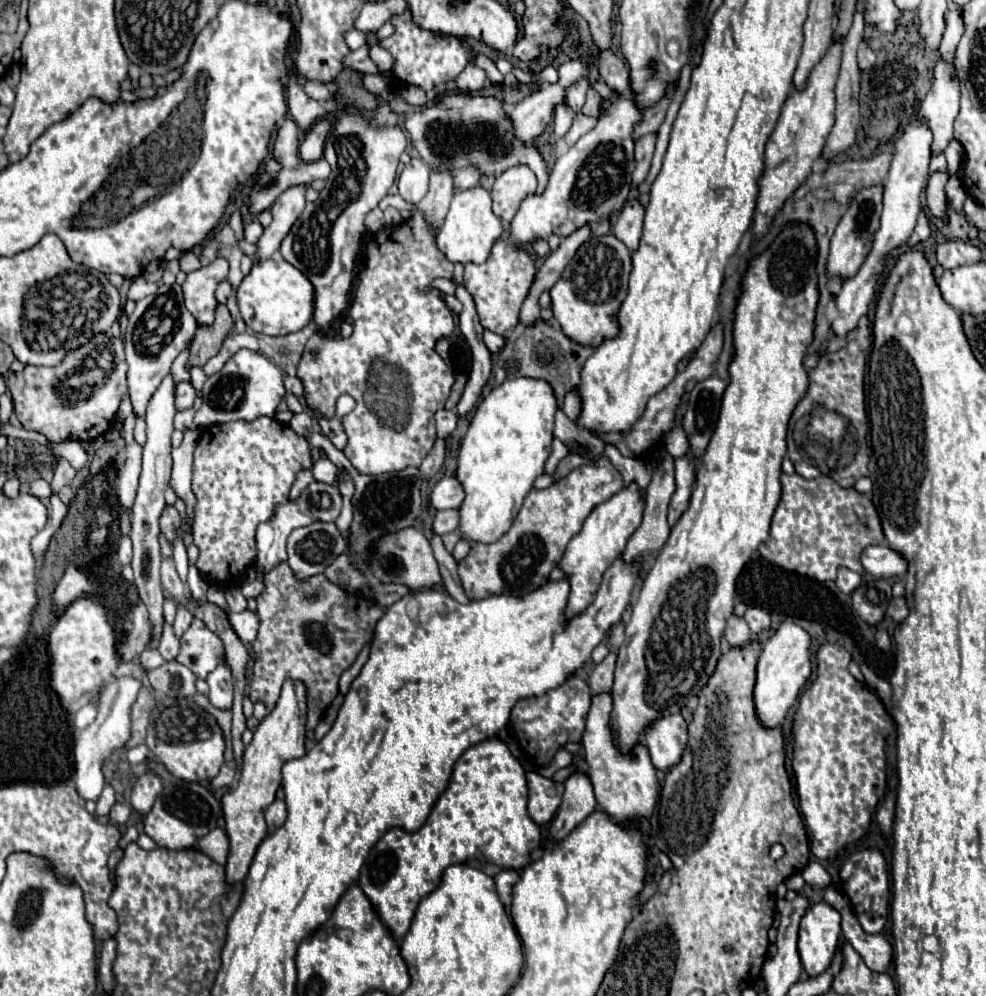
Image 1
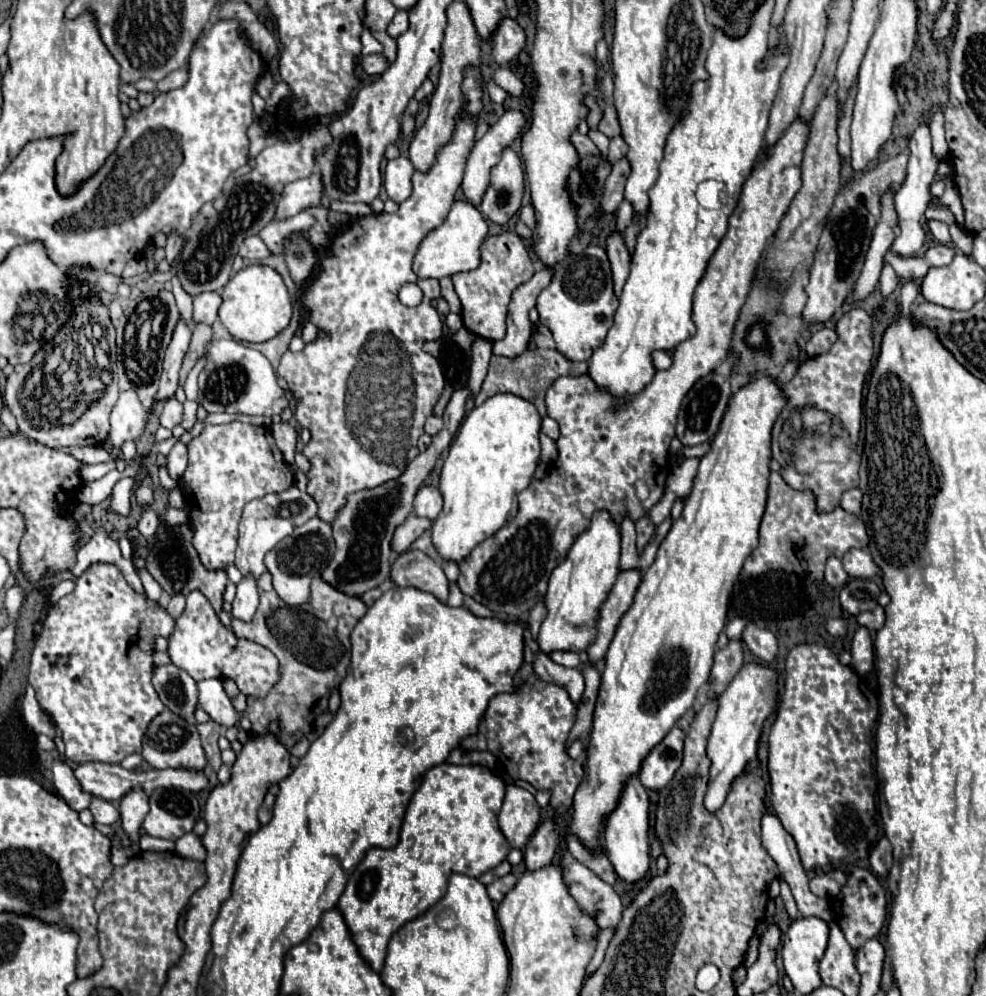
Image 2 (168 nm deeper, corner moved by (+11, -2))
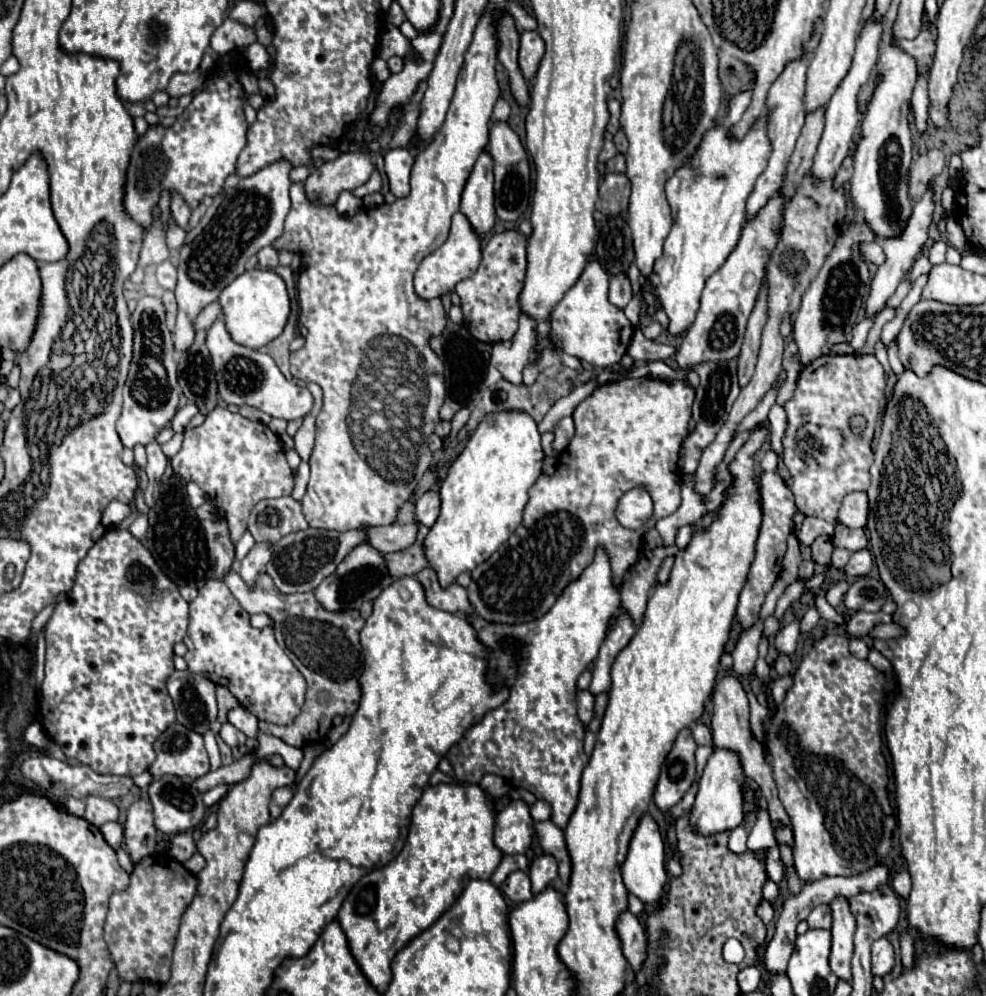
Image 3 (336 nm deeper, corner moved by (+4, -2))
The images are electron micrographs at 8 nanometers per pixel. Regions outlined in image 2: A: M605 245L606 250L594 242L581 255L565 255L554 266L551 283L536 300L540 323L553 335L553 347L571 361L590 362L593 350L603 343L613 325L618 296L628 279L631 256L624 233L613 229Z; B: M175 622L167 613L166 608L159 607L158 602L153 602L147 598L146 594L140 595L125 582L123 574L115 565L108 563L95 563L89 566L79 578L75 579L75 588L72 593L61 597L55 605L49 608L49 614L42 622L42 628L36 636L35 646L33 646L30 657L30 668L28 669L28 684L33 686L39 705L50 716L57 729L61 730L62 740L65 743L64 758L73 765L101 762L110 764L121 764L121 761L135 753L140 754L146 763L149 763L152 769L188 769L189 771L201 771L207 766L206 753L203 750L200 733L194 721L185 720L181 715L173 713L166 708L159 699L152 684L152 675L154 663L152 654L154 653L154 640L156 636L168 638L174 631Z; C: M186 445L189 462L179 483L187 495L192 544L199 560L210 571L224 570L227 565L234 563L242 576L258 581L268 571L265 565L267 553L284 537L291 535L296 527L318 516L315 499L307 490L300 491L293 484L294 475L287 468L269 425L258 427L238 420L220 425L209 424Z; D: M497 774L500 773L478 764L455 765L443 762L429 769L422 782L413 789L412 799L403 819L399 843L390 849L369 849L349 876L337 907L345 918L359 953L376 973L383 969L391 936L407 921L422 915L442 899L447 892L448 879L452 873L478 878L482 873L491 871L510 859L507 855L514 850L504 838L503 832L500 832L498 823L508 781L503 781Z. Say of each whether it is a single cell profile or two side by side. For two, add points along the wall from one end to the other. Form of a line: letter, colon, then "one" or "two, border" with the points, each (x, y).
A: two, border (606, 250), (605, 252), (610, 262), (613, 292), (617, 296)
B: two, border (165, 707), (146, 727), (141, 739), (140, 753)
C: two, border (293, 484), (280, 492), (268, 493), (249, 500), (243, 506), (237, 526), (234, 562)
D: one

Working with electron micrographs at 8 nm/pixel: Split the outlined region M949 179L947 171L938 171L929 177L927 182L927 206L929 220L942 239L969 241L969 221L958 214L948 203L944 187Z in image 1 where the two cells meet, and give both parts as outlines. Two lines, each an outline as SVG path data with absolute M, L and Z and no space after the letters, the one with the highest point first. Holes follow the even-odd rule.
M938 171L929 177L929 181L926 186L926 211L941 221L944 221L944 223L947 223L949 219L947 212L947 206L949 205L946 203L947 198L946 193L944 192L944 187L948 179L949 174L947 171Z
M947 206L949 219L947 223L929 214L929 220L933 228L937 230L942 239L969 241L969 221L967 217L958 214L950 206Z

